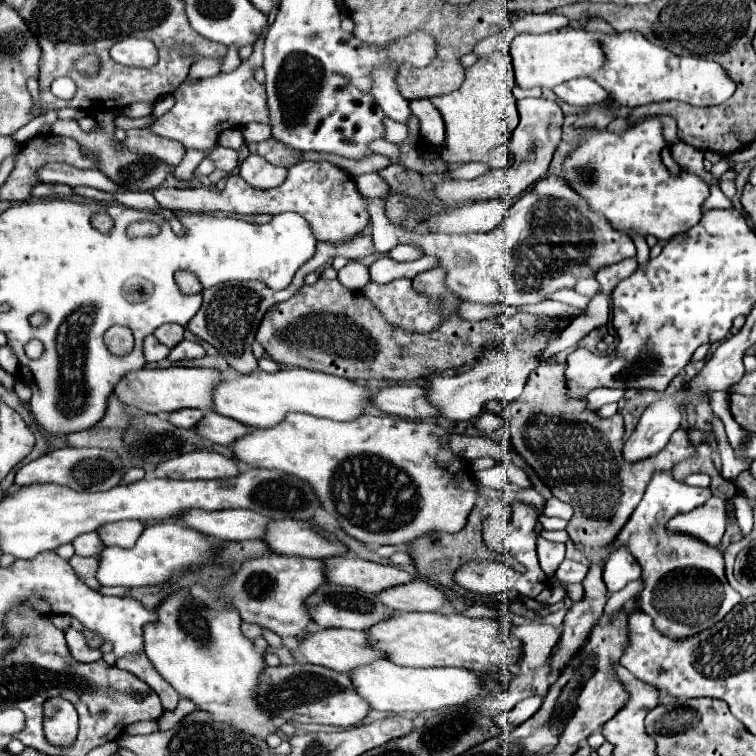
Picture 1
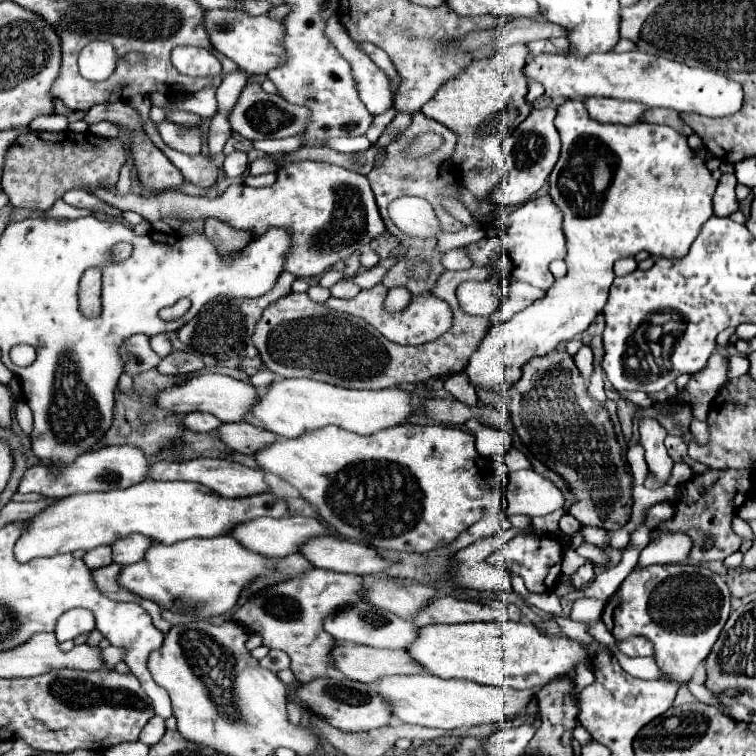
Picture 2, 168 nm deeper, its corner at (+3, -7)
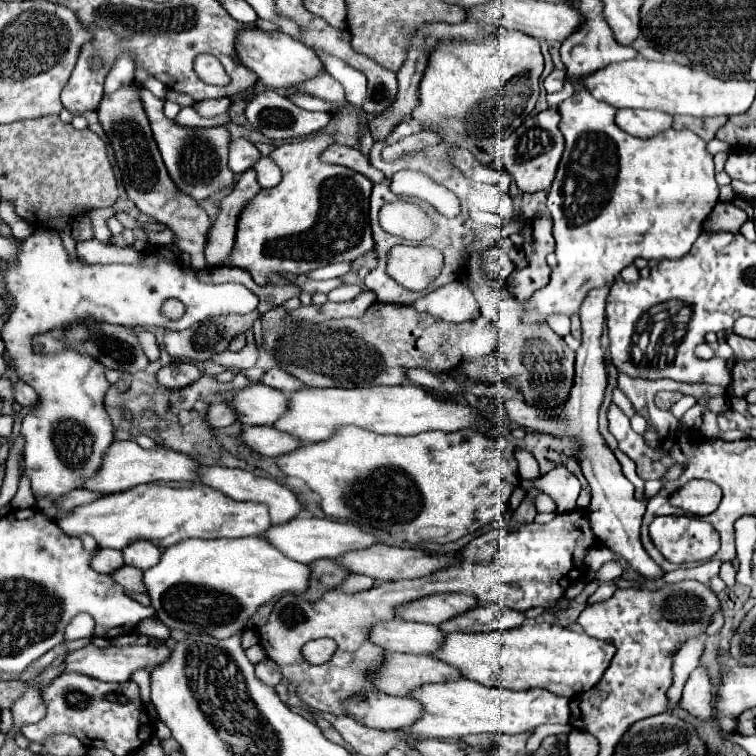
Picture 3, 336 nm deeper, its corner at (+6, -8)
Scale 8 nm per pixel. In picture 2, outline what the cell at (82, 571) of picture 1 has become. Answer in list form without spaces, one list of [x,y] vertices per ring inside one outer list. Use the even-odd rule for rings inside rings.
[[[111,563],[111,565],[107,565],[107,567],[95,569],[95,571],[93,571],[93,579],[95,579],[99,591],[101,591],[105,597],[109,597],[109,599],[113,599],[113,601],[135,601],[135,603],[139,603],[141,599],[139,599],[135,593],[129,593],[127,589],[123,589],[123,587],[117,583],[119,573],[121,573],[121,565]]]

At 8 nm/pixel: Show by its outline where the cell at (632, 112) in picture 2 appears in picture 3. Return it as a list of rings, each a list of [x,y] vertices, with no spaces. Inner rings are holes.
[[[620,108],[616,110],[614,118],[616,126],[622,128],[628,134],[648,138],[650,134],[658,134],[662,130],[668,130],[672,124],[672,116],[656,110],[632,110],[632,108]]]

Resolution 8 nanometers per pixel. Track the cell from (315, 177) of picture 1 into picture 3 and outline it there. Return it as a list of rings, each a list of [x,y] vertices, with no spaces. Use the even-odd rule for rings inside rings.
[[[318,134],[270,152],[270,160],[282,170],[282,180],[274,188],[260,190],[244,206],[234,248],[220,266],[244,268],[256,284],[266,286],[272,274],[308,274],[332,262],[352,262],[374,248],[368,208],[372,182],[350,168],[320,162],[320,152],[328,144],[332,136]]]

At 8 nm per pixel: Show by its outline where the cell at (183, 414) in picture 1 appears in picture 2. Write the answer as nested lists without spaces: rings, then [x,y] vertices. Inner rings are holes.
[[[187,413],[185,419],[183,419],[183,423],[185,423],[189,429],[201,431],[201,433],[215,431],[215,429],[221,425],[221,421],[219,421],[215,415],[211,415],[211,413]]]

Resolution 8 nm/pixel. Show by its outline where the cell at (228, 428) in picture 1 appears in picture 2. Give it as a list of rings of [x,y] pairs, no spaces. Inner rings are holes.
[[[241,421],[241,423],[223,423],[217,431],[219,431],[221,439],[233,451],[239,451],[239,453],[245,453],[245,455],[255,455],[263,447],[277,441],[275,433],[269,433],[267,429],[255,427],[255,425],[245,423],[245,421]]]

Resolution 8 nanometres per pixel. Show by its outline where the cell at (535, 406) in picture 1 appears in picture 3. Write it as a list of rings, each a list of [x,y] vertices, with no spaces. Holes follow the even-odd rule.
[[[492,286],[492,294],[498,300],[498,320],[496,328],[500,326],[500,344],[498,348],[482,358],[462,362],[458,368],[476,382],[490,382],[492,376],[502,376],[518,390],[520,398],[528,404],[536,404],[544,410],[552,410],[554,406],[562,404],[574,386],[574,352],[566,346],[566,342],[554,334],[550,328],[546,330],[526,330],[518,322],[518,314],[522,314],[522,304],[516,302],[504,288]]]

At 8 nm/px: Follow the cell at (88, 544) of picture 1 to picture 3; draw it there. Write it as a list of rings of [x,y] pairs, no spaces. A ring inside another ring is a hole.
[[[100,548],[94,558],[90,560],[90,566],[96,570],[96,572],[114,572],[118,570],[118,566],[122,566],[122,552],[120,550],[112,550],[112,548]]]

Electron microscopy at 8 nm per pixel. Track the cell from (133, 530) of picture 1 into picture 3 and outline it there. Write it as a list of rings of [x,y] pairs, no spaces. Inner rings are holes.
[[[136,540],[130,546],[122,548],[122,554],[124,554],[124,562],[128,566],[138,566],[140,570],[146,570],[146,568],[158,564],[158,558],[162,552],[148,540]]]

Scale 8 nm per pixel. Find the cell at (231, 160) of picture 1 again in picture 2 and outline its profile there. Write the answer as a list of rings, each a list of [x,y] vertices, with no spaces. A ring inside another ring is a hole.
[[[233,151],[231,155],[227,155],[225,163],[223,163],[223,169],[225,169],[225,175],[227,177],[237,177],[237,175],[243,175],[245,169],[247,169],[249,161],[247,161],[247,153],[243,151]]]

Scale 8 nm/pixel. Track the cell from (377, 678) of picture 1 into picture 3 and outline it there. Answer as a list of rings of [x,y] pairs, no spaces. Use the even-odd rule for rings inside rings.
[[[460,678],[452,682],[438,682],[438,684],[424,684],[418,690],[408,694],[422,706],[420,718],[410,726],[412,738],[444,738],[456,740],[468,734],[520,734],[530,732],[538,724],[568,724],[570,708],[568,698],[556,696],[548,690],[502,690],[502,688],[486,688],[478,682]]]

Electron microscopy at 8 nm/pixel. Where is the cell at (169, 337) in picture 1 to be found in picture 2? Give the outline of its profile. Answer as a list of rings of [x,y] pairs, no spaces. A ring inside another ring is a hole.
[[[155,335],[155,337],[151,337],[151,349],[163,359],[163,357],[167,357],[169,355],[169,351],[171,351],[171,343],[169,343],[169,339],[167,339],[167,335]]]

